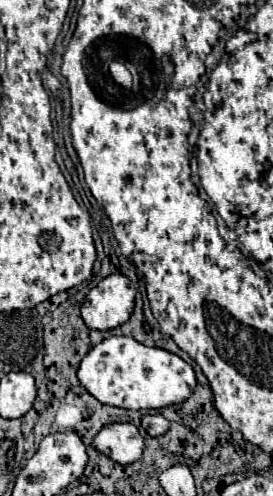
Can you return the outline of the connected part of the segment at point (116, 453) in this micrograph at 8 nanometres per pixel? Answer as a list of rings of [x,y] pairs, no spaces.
[[[115,423],[97,433],[93,447],[117,463],[129,465],[143,455],[145,443],[133,423]]]

